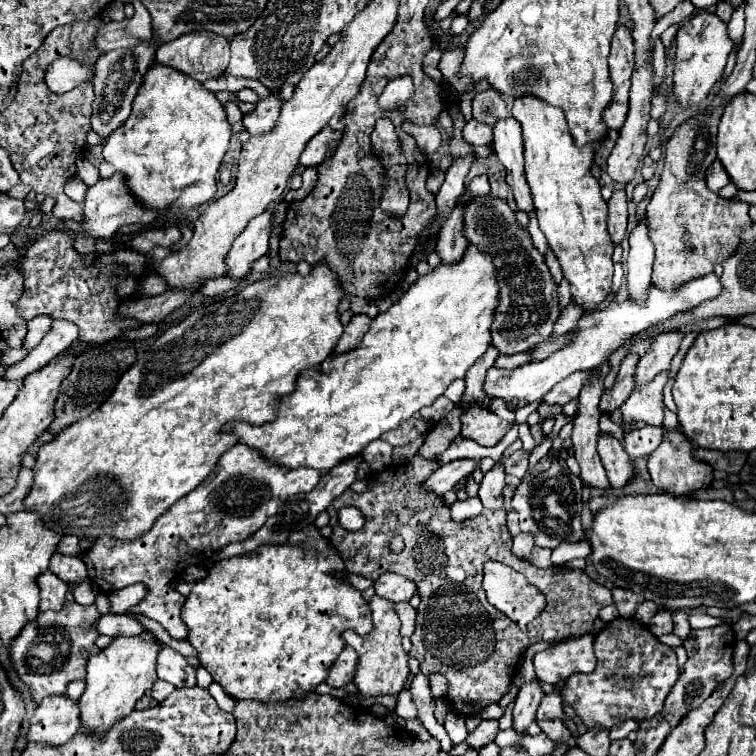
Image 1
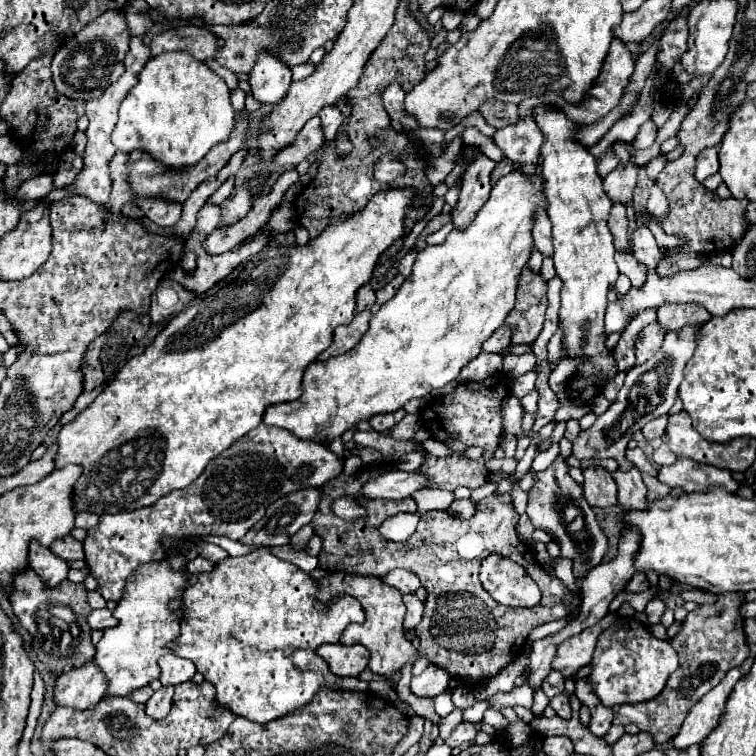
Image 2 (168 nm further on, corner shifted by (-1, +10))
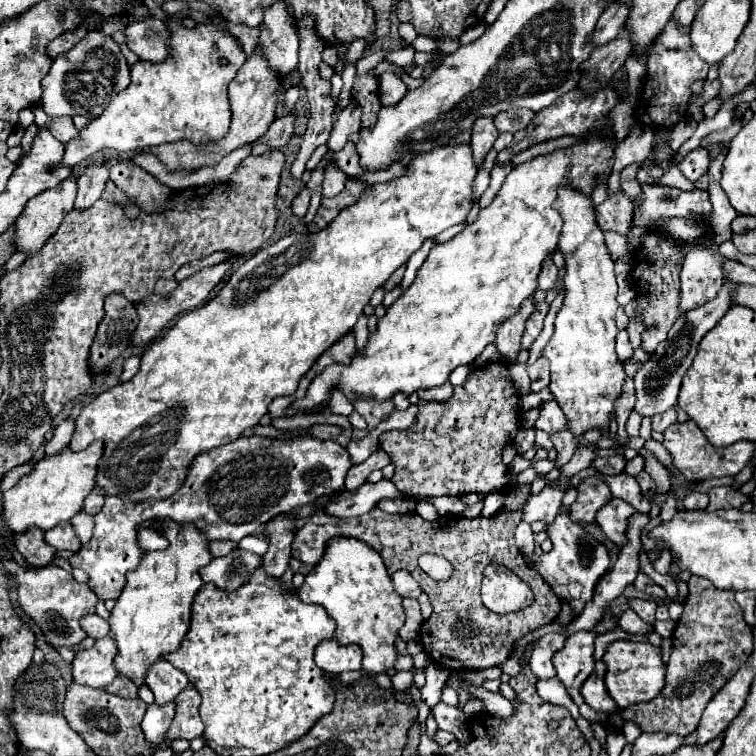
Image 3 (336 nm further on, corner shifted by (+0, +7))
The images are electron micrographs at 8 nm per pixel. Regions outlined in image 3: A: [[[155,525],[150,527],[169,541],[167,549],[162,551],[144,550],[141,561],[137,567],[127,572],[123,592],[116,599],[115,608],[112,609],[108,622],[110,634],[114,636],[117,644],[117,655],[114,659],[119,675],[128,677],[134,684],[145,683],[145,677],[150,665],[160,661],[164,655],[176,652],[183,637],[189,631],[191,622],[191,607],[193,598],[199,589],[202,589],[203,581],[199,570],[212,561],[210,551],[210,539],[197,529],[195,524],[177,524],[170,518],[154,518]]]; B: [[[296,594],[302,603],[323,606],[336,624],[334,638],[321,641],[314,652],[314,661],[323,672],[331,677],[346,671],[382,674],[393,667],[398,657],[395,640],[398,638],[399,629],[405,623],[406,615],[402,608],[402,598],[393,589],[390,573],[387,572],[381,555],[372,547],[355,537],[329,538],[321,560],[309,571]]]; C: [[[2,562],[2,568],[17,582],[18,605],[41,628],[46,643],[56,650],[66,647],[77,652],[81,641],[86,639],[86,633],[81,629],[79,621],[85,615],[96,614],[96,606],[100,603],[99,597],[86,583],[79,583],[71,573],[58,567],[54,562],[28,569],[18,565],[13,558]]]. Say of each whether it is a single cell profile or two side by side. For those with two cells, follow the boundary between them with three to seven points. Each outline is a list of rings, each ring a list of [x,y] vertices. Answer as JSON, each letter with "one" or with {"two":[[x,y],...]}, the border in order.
{"A":"one","B":{"two":[[334,638],[336,637],[343,644],[355,643],[361,649],[361,670]]},"C":"one"}

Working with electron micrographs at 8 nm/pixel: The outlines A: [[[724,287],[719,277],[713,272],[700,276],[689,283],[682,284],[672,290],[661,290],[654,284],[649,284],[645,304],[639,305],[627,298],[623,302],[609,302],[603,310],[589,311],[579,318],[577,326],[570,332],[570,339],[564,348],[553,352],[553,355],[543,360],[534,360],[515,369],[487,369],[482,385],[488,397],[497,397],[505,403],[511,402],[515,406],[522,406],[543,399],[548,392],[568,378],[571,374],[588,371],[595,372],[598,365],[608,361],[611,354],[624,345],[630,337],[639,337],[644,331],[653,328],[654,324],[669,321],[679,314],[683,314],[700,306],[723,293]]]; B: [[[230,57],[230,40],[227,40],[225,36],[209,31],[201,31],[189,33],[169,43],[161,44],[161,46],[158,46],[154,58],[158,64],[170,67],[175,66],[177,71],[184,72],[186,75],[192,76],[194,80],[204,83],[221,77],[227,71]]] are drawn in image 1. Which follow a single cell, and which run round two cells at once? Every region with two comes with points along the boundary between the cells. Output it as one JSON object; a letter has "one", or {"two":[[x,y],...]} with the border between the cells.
{"A":"one","B":"one"}

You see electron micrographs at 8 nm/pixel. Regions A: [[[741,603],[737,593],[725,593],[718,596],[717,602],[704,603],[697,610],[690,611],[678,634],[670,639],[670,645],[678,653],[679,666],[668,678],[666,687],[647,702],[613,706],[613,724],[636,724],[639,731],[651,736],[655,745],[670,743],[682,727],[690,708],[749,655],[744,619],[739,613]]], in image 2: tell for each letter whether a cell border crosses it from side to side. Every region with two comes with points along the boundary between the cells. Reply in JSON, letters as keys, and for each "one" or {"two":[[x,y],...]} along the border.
{"A":"one"}

